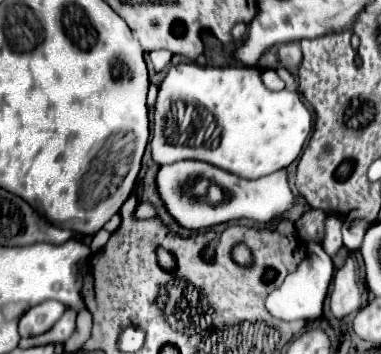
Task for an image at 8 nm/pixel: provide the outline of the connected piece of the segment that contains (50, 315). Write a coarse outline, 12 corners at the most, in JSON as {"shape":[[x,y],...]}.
{"shape":[[58,300],[30,308],[18,324],[22,338],[54,326],[66,312]]}

